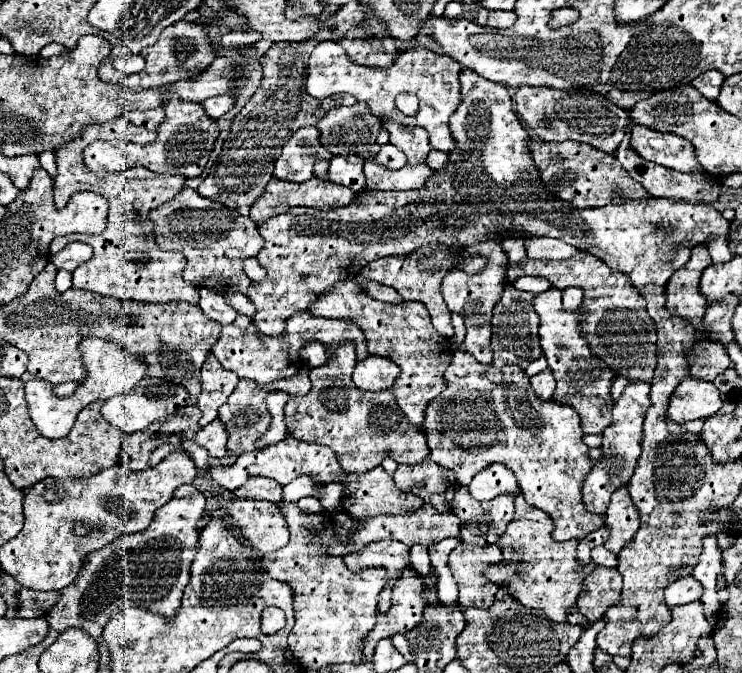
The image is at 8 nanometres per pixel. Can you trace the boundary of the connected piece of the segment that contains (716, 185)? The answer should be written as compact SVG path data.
M629 120L627 124L627 130L625 130L625 138L621 140L619 148L615 150L615 156L617 160L621 162L621 166L631 174L633 180L637 180L639 184L643 184L643 188L647 188L647 192L653 196L653 198L673 198L673 200L697 200L697 202L713 202L717 200L719 196L719 190L721 190L721 178L709 178L709 174L681 174L681 172L675 172L671 168L665 168L665 166L659 166L659 164L653 164L641 156L637 156L637 152L633 152L633 148L629 146L629 132L631 132L631 126L633 126L633 120Z

